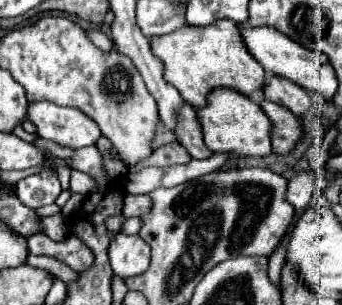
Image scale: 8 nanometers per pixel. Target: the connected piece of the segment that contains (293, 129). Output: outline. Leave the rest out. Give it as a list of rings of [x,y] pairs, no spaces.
[[[261,100],[259,106],[273,122],[273,152],[289,154],[303,136],[301,120],[293,116],[293,112],[289,112],[287,108],[281,108],[279,104],[273,104],[269,100]]]

